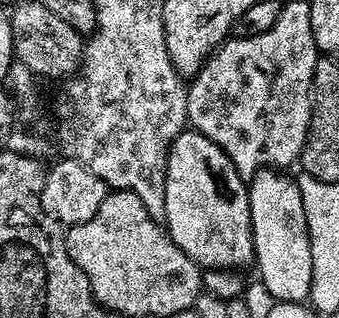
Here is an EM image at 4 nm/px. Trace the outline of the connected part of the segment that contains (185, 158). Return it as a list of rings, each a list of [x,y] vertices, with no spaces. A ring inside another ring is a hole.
[[[184,131],[167,149],[164,211],[166,232],[202,269],[242,271],[255,260],[247,182],[203,133]]]

